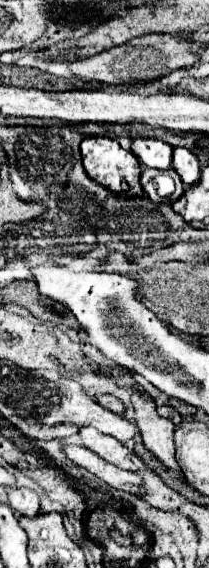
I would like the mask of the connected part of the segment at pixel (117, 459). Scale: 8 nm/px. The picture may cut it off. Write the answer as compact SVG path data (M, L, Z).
M80 427L78 433L84 441L84 447L88 447L96 455L100 455L104 461L110 461L112 465L122 467L126 471L138 471L136 463L132 461L134 451L128 449L126 445L122 445L118 439L114 439L110 435L104 435L94 427Z

